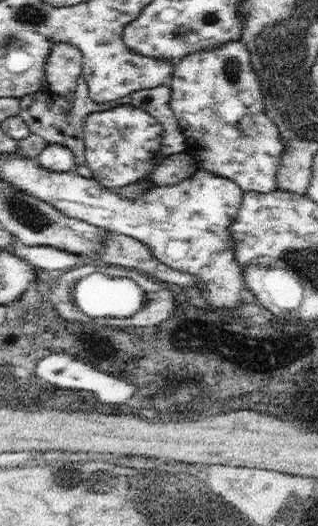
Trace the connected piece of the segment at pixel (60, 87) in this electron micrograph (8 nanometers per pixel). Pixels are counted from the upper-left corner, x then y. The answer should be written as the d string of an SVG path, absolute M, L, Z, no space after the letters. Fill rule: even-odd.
M69 43L53 44L46 61L45 75L53 93L73 102L78 79L83 75L81 51Z

